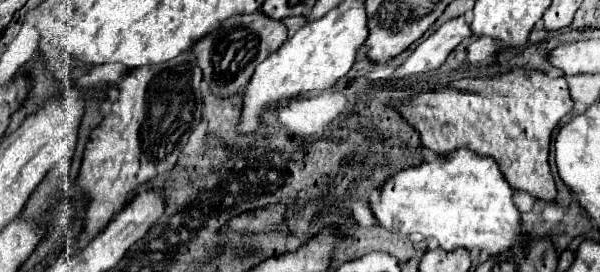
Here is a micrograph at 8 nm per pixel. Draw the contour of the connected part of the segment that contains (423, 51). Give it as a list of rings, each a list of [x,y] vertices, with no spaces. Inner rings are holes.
[[[463,16],[447,20],[441,28],[437,28],[413,50],[407,62],[401,64],[391,78],[423,74],[439,68],[447,60],[447,56],[469,36],[471,36],[471,28]]]

